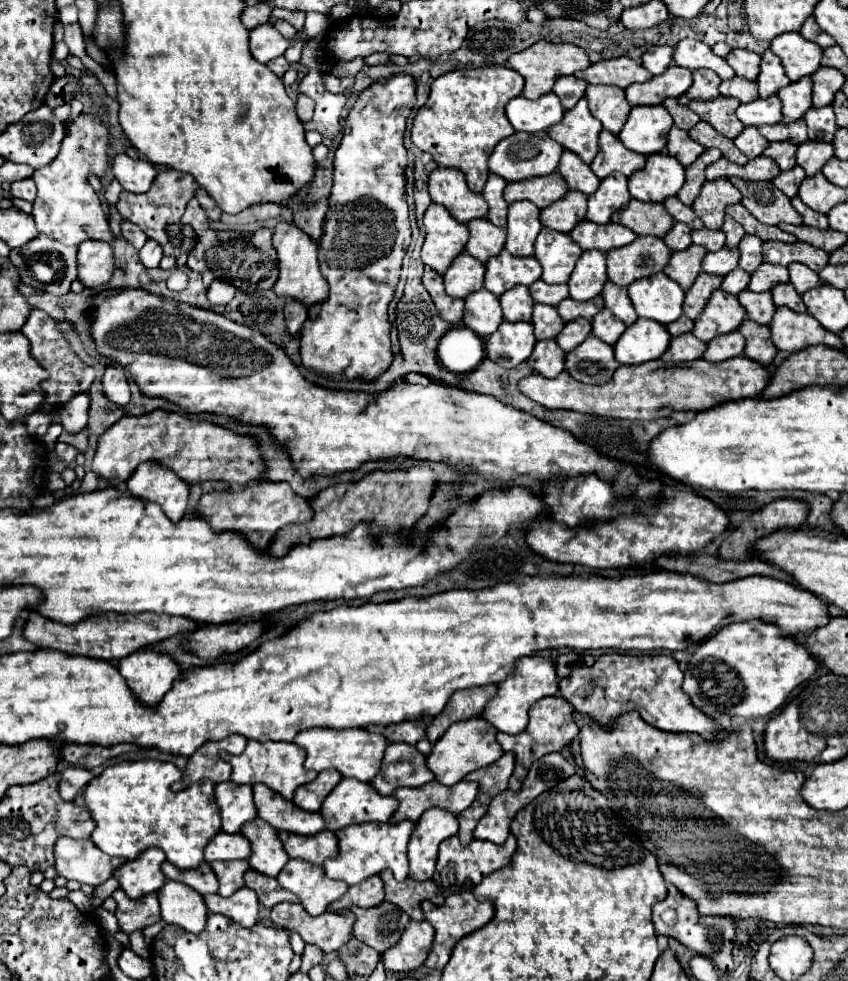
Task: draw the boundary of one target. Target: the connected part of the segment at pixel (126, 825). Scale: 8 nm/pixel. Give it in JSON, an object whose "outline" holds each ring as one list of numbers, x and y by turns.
{"outline":[[138,760,138,762,118,762,108,766,100,776,92,778,90,784,82,792,84,806,92,814,96,828,92,832,92,842,98,844,110,856,134,860,144,850,156,846,166,852,168,862,178,868,190,870,198,868,204,862,204,848,206,844,222,830,220,810,214,800,214,784,212,782,196,782,186,790,172,792,172,782,180,780,180,770,172,762,158,762,158,760]]}

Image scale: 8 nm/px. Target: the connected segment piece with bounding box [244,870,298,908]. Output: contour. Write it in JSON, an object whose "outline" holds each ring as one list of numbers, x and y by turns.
{"outline":[[248,870,244,874,244,880,246,880,246,886,258,894,258,900,268,908,274,908,280,902,298,902,298,898,294,898,290,890,278,886,276,878,270,878,256,870]]}

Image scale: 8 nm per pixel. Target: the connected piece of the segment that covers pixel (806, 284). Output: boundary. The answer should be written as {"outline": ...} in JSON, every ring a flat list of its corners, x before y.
{"outline":[[792,262,792,264,788,264,788,270,790,270,790,282,794,284,798,294,804,294,806,290,812,290,814,286,820,284,818,274,814,270,810,270,808,266,804,266,804,264]]}

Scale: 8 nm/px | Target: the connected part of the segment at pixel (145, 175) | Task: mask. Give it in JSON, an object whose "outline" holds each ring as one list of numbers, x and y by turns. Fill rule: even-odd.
{"outline":[[118,154,112,164,112,174,124,190,146,192,156,178,156,168,148,160,134,160,128,154]]}

